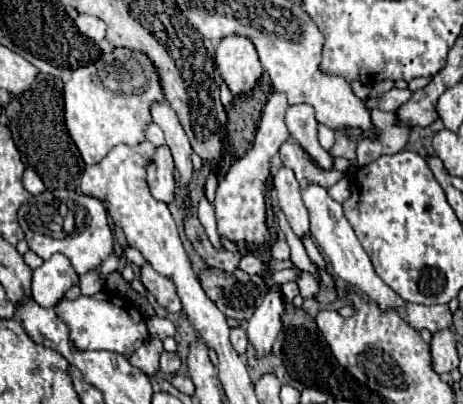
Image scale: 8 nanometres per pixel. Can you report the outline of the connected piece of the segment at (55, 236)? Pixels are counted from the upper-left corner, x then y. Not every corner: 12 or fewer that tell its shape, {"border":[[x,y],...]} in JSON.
{"border":[[42,192],[18,210],[30,250],[80,276],[114,252],[100,200]]}

